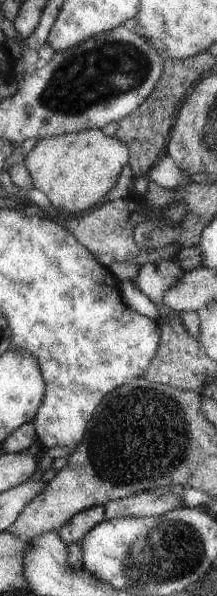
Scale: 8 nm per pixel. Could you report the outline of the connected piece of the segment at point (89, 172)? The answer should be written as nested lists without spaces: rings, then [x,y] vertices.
[[[86,129],[38,139],[25,154],[23,164],[33,188],[42,192],[54,208],[75,216],[105,201],[128,156],[126,144],[118,138],[105,136],[100,129]]]

